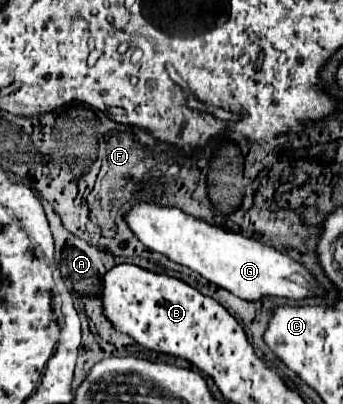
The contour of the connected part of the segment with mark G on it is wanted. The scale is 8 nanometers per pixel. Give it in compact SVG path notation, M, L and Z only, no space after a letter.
M139 202L131 206L123 220L133 234L153 252L165 254L169 260L199 272L209 282L233 292L243 300L257 300L261 296L285 296L301 300L315 294L315 278L293 258L257 240L245 238L237 232L227 232L205 220L191 218L191 214L173 206L155 206L153 202Z

